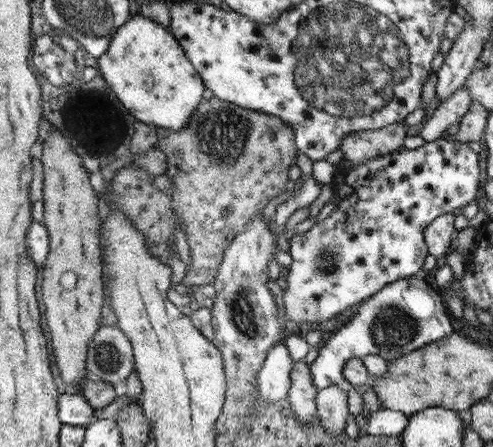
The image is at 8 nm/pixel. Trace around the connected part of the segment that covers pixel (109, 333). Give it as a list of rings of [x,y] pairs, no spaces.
[[[102,326],[94,334],[92,341],[89,343],[88,359],[89,372],[92,375],[100,377],[102,382],[115,384],[130,378],[135,371],[135,357],[133,347],[126,334],[116,326]]]

